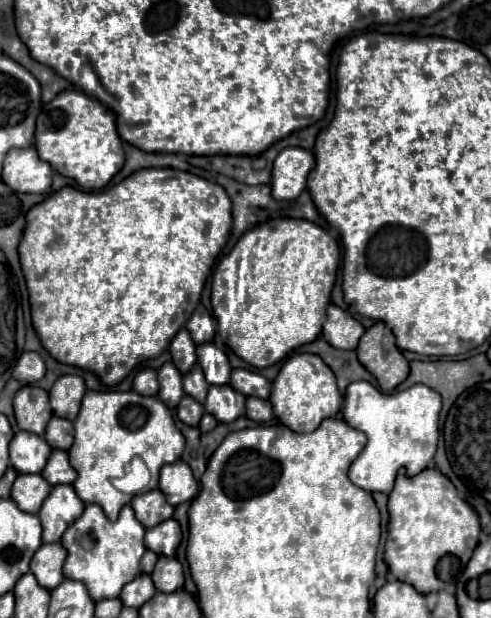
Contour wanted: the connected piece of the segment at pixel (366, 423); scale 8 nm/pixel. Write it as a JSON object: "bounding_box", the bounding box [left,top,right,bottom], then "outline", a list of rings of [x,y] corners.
{"bounding_box":[342,382,440,494],"outline":[[[352,382],[346,390],[342,416],[352,428],[366,434],[368,444],[352,462],[350,480],[366,492],[388,494],[394,488],[400,468],[406,470],[406,476],[416,476],[428,468],[436,454],[440,408],[440,394],[424,384],[414,384],[408,390],[386,394],[370,382]]]}

